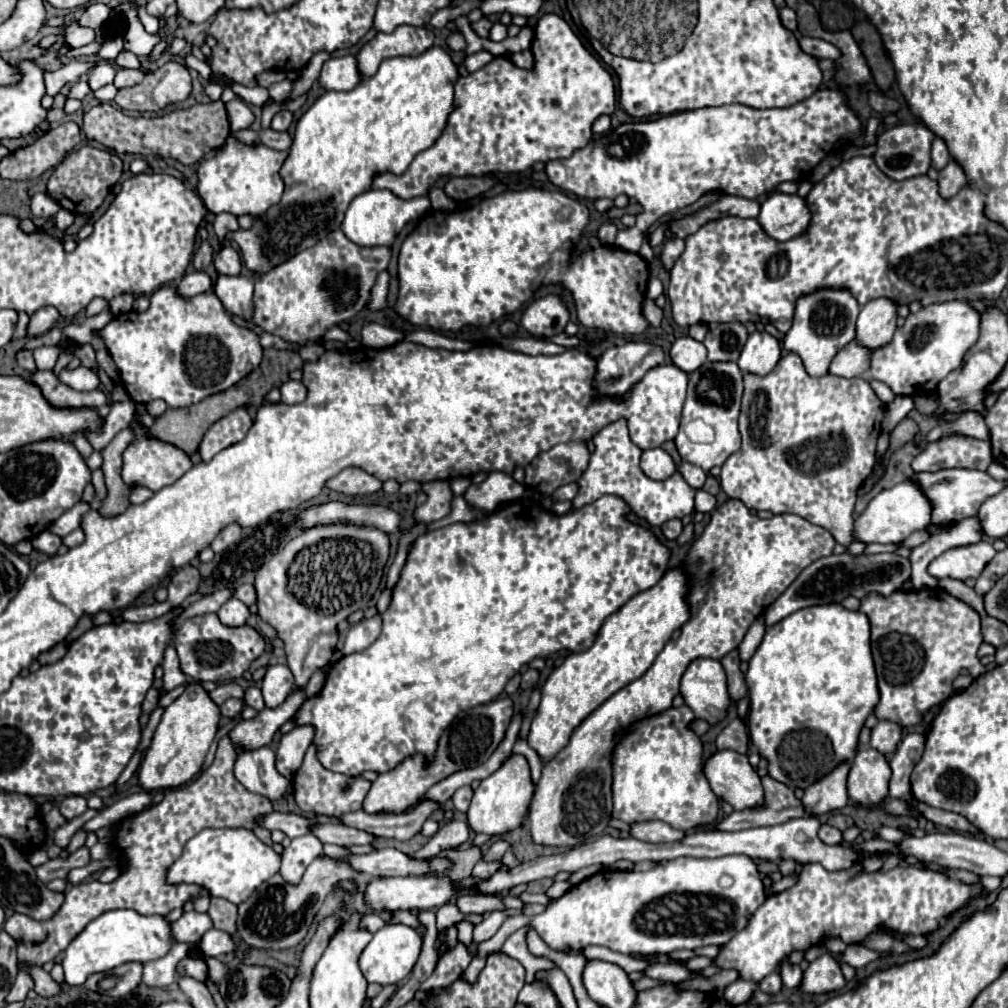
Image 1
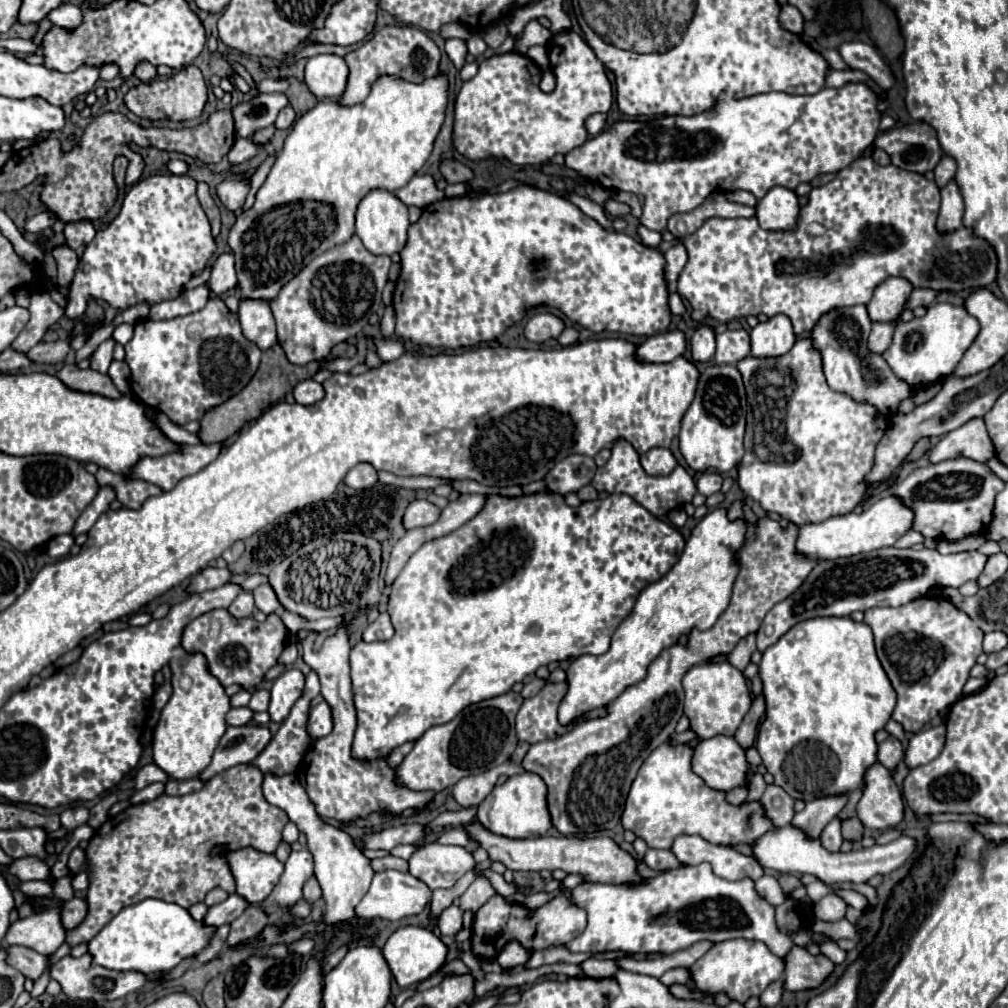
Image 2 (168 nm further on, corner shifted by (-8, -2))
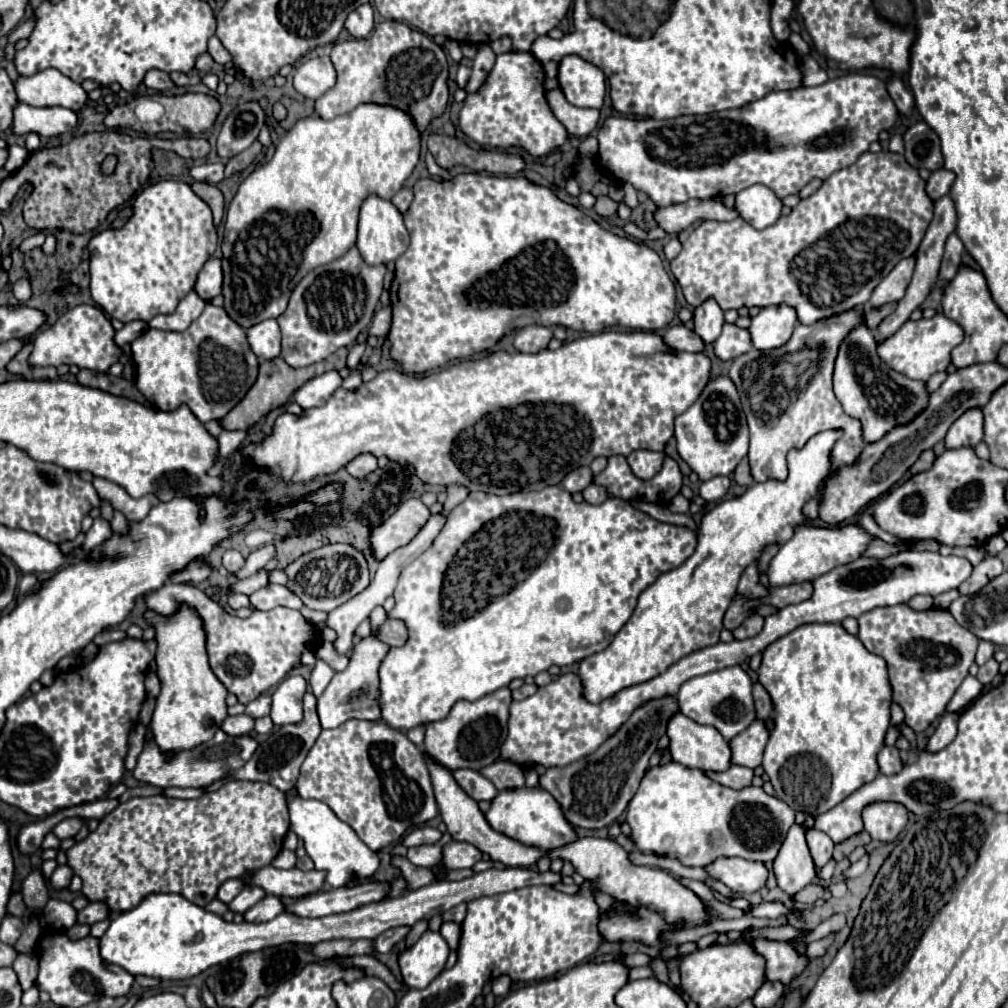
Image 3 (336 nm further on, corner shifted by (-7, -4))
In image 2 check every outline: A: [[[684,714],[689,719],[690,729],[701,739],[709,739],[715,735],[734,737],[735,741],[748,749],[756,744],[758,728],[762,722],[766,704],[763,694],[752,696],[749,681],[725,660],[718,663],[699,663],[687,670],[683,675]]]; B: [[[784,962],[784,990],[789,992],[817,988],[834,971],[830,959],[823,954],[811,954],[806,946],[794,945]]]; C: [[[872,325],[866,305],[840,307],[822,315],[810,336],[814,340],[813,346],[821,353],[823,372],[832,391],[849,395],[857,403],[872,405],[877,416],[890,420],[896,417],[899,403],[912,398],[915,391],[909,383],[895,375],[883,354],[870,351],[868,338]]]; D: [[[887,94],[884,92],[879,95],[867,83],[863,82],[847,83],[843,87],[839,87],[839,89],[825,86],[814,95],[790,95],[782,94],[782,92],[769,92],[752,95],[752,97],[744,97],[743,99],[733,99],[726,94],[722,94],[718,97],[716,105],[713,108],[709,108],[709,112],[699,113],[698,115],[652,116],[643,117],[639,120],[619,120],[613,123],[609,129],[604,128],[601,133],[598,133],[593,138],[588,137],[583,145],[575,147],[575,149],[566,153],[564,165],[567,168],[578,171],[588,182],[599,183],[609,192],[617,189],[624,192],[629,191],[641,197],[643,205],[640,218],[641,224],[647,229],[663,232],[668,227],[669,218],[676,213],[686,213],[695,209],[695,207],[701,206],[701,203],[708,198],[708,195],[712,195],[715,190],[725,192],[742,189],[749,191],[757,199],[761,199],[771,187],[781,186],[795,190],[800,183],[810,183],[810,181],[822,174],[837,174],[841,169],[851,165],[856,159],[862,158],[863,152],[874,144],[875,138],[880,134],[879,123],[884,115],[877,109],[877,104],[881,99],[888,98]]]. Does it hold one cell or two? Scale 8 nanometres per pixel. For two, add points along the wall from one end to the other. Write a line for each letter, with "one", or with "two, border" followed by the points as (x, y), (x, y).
A: two, border (752, 696), (750, 707), (736, 729), (734, 736)
B: one
C: one
D: one

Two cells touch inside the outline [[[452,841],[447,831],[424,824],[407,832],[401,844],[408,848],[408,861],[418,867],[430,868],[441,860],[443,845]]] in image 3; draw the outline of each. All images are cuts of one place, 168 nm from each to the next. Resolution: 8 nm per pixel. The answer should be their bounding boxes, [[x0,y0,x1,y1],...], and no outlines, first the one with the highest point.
[[401,824,443,847],[406,831,452,868]]

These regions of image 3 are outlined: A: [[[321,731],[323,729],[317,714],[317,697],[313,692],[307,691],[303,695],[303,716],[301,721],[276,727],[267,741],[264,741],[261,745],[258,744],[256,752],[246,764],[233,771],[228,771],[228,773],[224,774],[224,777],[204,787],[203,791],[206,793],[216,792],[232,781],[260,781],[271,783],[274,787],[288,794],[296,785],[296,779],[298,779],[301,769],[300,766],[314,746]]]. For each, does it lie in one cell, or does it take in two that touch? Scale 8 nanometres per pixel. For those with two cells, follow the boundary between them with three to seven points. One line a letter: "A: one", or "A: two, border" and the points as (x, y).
A: one

